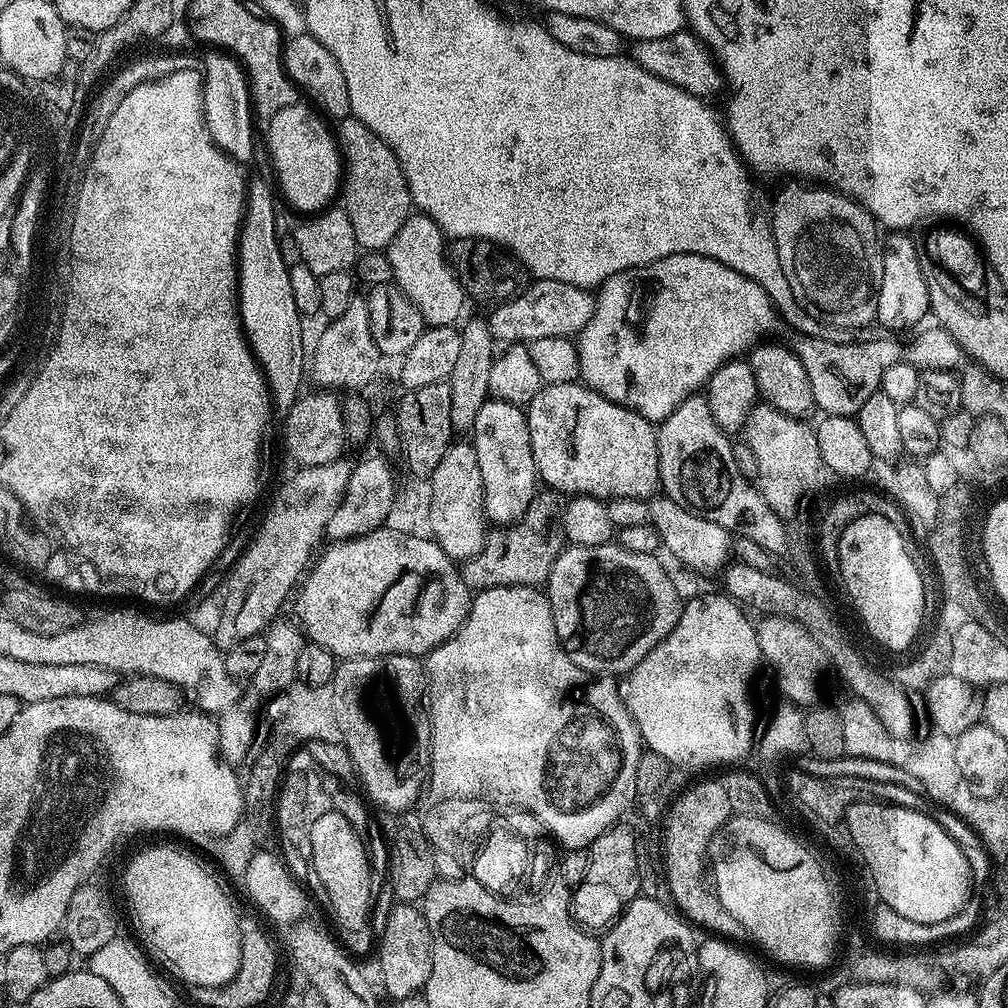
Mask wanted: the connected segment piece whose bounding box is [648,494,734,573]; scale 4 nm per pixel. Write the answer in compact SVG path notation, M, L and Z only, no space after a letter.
M660 494L649 503L650 523L658 530L663 551L672 552L672 556L680 564L693 568L696 572L716 572L729 563L734 552L733 533L727 532L718 522L706 522L706 518L698 518L698 514L690 514L678 502Z

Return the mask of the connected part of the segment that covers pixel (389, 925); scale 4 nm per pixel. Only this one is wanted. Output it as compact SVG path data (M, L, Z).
M396 902L393 905L384 920L384 931L380 933L382 946L378 949L378 956L380 956L380 980L384 983L384 992L393 1001L397 1001L404 997L417 995L430 978L430 970L432 969L432 935L423 911L415 903Z

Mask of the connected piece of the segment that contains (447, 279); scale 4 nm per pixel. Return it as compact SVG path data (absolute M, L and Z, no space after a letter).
M413 211L406 222L402 222L402 230L394 234L386 251L395 287L414 306L418 306L425 325L455 325L461 319L460 311L464 308L466 293L460 279L452 271L452 265L448 263L446 237L438 222L431 220L425 212Z

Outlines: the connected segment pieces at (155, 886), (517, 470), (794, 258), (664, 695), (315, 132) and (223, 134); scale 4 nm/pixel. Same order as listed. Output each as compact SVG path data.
M148 848L145 852L138 853L129 862L128 869L124 872L124 892L128 895L128 908L132 911L133 922L136 923L137 934L135 933L135 935L138 937L139 943L153 957L161 956L172 967L172 972L178 979L185 980L188 986L192 988L217 988L226 982L230 982L230 978L234 978L240 961L240 920L238 915L236 916L235 910L232 909L232 904L228 901L227 894L220 889L219 882L194 857L187 856L186 853L179 852L176 848Z
M489 398L485 401L470 429L470 443L482 470L484 514L496 526L517 524L526 514L541 483L534 454L530 450L530 430L525 409L519 404Z
M792 182L789 188L784 188L780 193L776 196L776 205L772 208L772 224L770 223L770 235L773 240L776 242L776 249L778 250L778 262L782 262L782 274L786 274L786 282L790 282L790 286L792 287L792 293L794 294L794 298L796 299L796 304L799 305L803 311L807 312L809 317L813 321L821 320L824 324L833 324L836 328L864 328L868 323L873 323L876 320L876 311L878 310L878 298L876 295L878 294L878 290L880 289L880 283L882 282L882 258L880 257L882 248L878 243L878 236L876 240L876 232L878 233L878 225L875 220L873 220L871 214L863 208L862 205L859 204L856 200L852 199L850 196L845 196L842 192L837 192L834 188L829 188L827 186L805 186L800 182Z
M727 594L719 595L720 596L696 596L693 598L692 601L689 602L689 604L687 601L687 603L685 603L683 607L681 607L680 617L678 618L678 622L674 626L674 630L672 631L672 633L670 633L669 636L667 636L666 639L664 639L663 642L661 642L659 646L657 646L657 648L655 648L654 650L650 650L650 654L646 654L646 658L642 658L642 662L638 662L638 666L634 666L629 672L627 672L627 674L623 677L623 679L619 681L618 684L618 687L620 689L620 696L623 698L624 705L628 707L628 709L630 710L630 714L634 718L634 722L638 726L638 730L640 731L640 738L644 741L647 751L662 754L662 758L668 761L669 765L675 767L676 764L680 768L712 768L715 766L715 764L730 764L726 766L732 766L735 765L732 764L735 762L735 760L742 759L748 751L752 752L754 745L757 743L758 740L758 729L756 730L756 708L754 705L752 705L752 679L755 678L756 671L759 670L760 664L762 668L762 657L760 655L760 647L758 646L758 638L756 637L757 625L755 623L751 624L751 622L748 621L749 613L745 611L745 609L741 607L741 605L737 604L731 596Z
M303 103L286 106L286 110L278 110L278 114L267 121L268 152L272 155L272 168L285 198L298 211L304 212L300 214L315 214L327 209L341 191L342 157L333 129L324 125L325 117Z
M210 50L202 58L204 81L204 121L212 141L236 163L246 164L254 154L251 95L247 75L235 57L220 50Z

